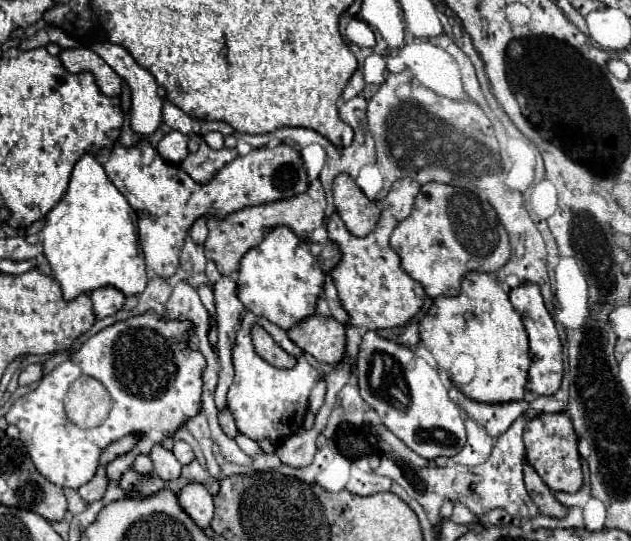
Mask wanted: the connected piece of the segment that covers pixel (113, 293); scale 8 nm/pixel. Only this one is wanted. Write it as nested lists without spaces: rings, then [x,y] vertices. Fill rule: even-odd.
[[[101,287],[91,291],[91,303],[93,303],[93,313],[97,319],[109,317],[113,313],[117,313],[119,309],[123,309],[125,303],[125,295],[121,291],[117,291],[115,287]]]

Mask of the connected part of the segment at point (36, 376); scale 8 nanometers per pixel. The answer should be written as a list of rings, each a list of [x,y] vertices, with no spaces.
[[[31,363],[27,365],[21,373],[19,373],[19,385],[29,385],[29,383],[35,383],[43,377],[41,373],[41,365],[39,363]]]

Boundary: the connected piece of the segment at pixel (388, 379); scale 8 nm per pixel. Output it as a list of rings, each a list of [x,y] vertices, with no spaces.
[[[367,331],[359,347],[357,367],[359,391],[365,403],[369,403],[385,427],[417,455],[431,461],[435,457],[453,457],[465,447],[465,425],[459,407],[451,401],[439,371],[411,349],[381,339],[375,331]]]

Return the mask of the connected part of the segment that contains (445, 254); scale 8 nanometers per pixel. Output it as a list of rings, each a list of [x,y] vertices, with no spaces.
[[[427,183],[421,187],[419,195],[415,197],[415,207],[407,219],[403,219],[389,239],[389,245],[393,251],[401,257],[401,267],[407,275],[411,275],[415,281],[419,281],[425,289],[425,293],[435,299],[441,295],[455,297],[459,295],[461,279],[469,271],[481,271],[481,273],[495,273],[501,269],[509,257],[509,239],[505,227],[499,223],[495,209],[489,203],[483,203],[475,193],[463,189],[463,187],[451,187],[443,183]]]

